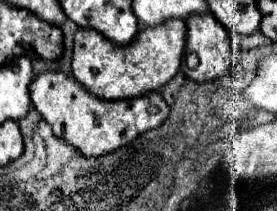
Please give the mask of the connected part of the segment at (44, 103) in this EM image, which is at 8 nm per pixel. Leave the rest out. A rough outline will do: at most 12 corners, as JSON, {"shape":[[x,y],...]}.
{"shape":[[62,71],[28,85],[54,135],[86,157],[170,113],[160,91],[104,101]]}

